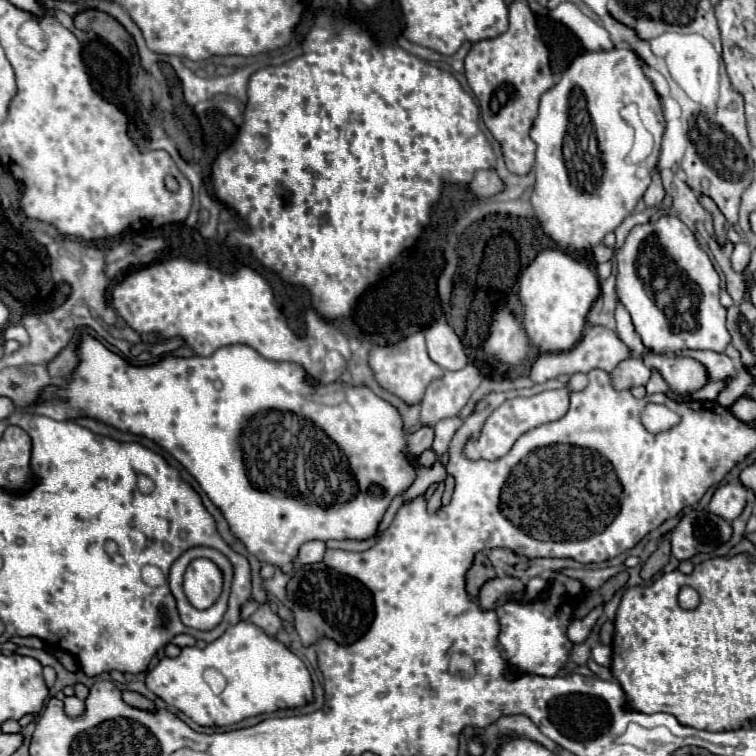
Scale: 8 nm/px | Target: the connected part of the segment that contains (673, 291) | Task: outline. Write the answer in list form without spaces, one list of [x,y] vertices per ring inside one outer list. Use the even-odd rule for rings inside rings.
[[[663,215],[659,217],[657,221],[649,221],[645,225],[635,225],[631,229],[631,233],[627,235],[623,247],[617,251],[615,255],[615,261],[617,261],[617,281],[615,281],[615,293],[617,293],[617,299],[621,299],[623,307],[629,311],[631,315],[631,321],[633,321],[633,327],[635,327],[635,333],[641,337],[641,343],[649,349],[649,351],[655,351],[655,353],[661,353],[661,355],[675,355],[675,353],[681,353],[685,349],[711,349],[711,351],[717,351],[717,353],[723,353],[725,347],[729,345],[731,341],[731,335],[725,327],[725,307],[721,307],[719,303],[719,293],[721,293],[721,279],[709,259],[709,255],[699,247],[693,231],[681,221],[677,219],[675,215]]]

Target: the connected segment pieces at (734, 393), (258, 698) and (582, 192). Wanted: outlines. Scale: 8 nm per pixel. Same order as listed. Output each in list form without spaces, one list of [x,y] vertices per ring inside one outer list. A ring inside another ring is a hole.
[[[737,375],[737,377],[729,383],[729,387],[717,397],[717,403],[721,403],[723,407],[731,407],[731,405],[745,393],[745,389],[747,389],[749,385],[753,385],[753,383],[755,383],[753,375]]]
[[[239,621],[237,625],[229,627],[219,639],[215,639],[203,649],[185,647],[175,659],[161,659],[157,667],[147,673],[147,689],[203,727],[233,725],[259,713],[273,713],[281,707],[301,707],[313,699],[313,681],[303,661],[295,653],[291,653],[283,643],[265,635],[257,625],[245,621]]]
[[[611,49],[597,53],[579,55],[569,69],[563,73],[561,81],[541,95],[539,113],[531,127],[531,139],[537,143],[535,161],[535,187],[529,197],[543,233],[551,237],[563,251],[593,249],[599,245],[607,233],[615,231],[627,215],[635,209],[637,201],[643,197],[651,183],[651,171],[657,165],[661,137],[665,131],[665,117],[661,109],[659,95],[653,91],[651,81],[643,75],[641,61],[633,51]],[[635,103],[639,117],[647,131],[653,135],[653,151],[641,163],[627,163],[625,157],[633,145],[633,129],[623,121],[621,109]]]

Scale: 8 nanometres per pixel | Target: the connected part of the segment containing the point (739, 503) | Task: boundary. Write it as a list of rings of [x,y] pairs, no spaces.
[[[725,483],[713,493],[709,511],[715,513],[717,517],[733,521],[735,517],[741,515],[745,507],[745,495],[747,495],[747,489],[741,483]]]

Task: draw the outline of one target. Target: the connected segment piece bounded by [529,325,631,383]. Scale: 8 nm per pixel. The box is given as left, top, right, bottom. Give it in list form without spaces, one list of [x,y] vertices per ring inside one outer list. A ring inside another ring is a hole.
[[[587,325],[585,327],[585,335],[583,339],[573,347],[569,349],[567,353],[561,351],[561,353],[547,353],[547,355],[541,355],[533,367],[531,367],[531,379],[535,383],[545,383],[549,379],[555,379],[559,375],[573,375],[573,373],[589,373],[591,369],[603,369],[603,371],[613,371],[613,367],[617,367],[621,361],[629,359],[631,357],[631,351],[629,347],[619,339],[619,335],[615,331],[609,331],[605,327],[595,327],[595,325]]]

